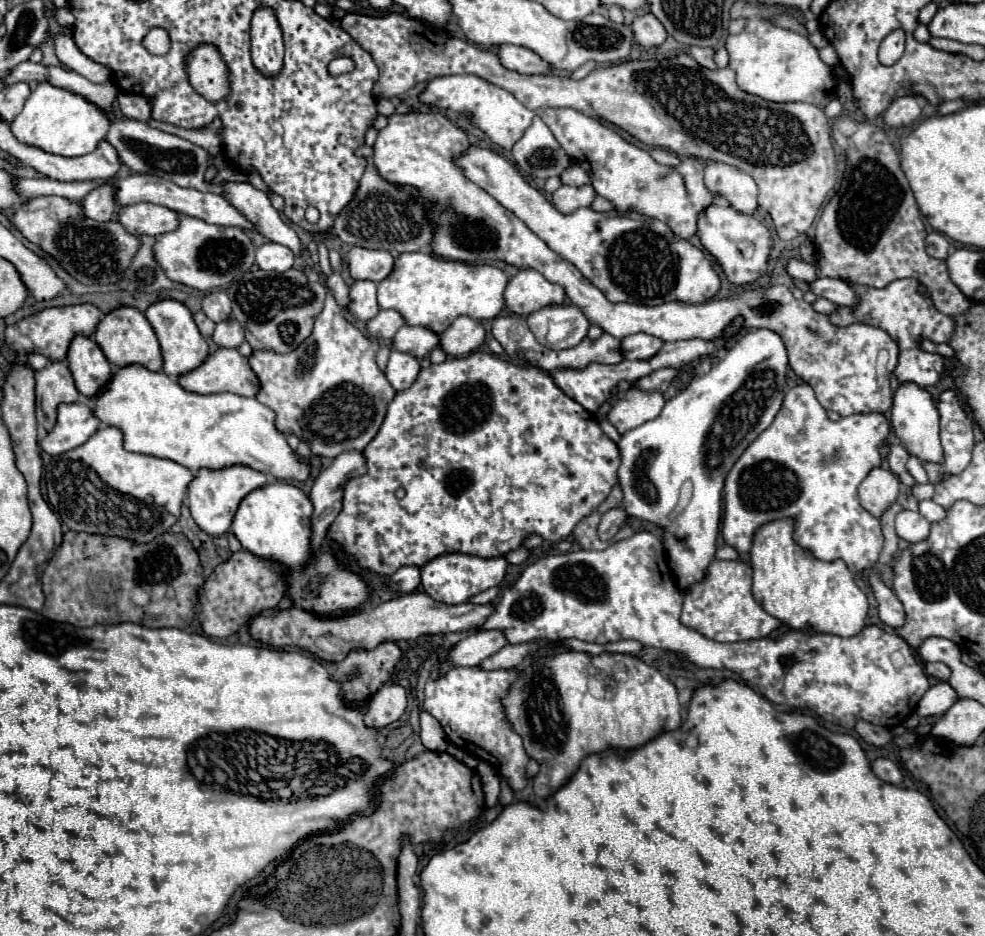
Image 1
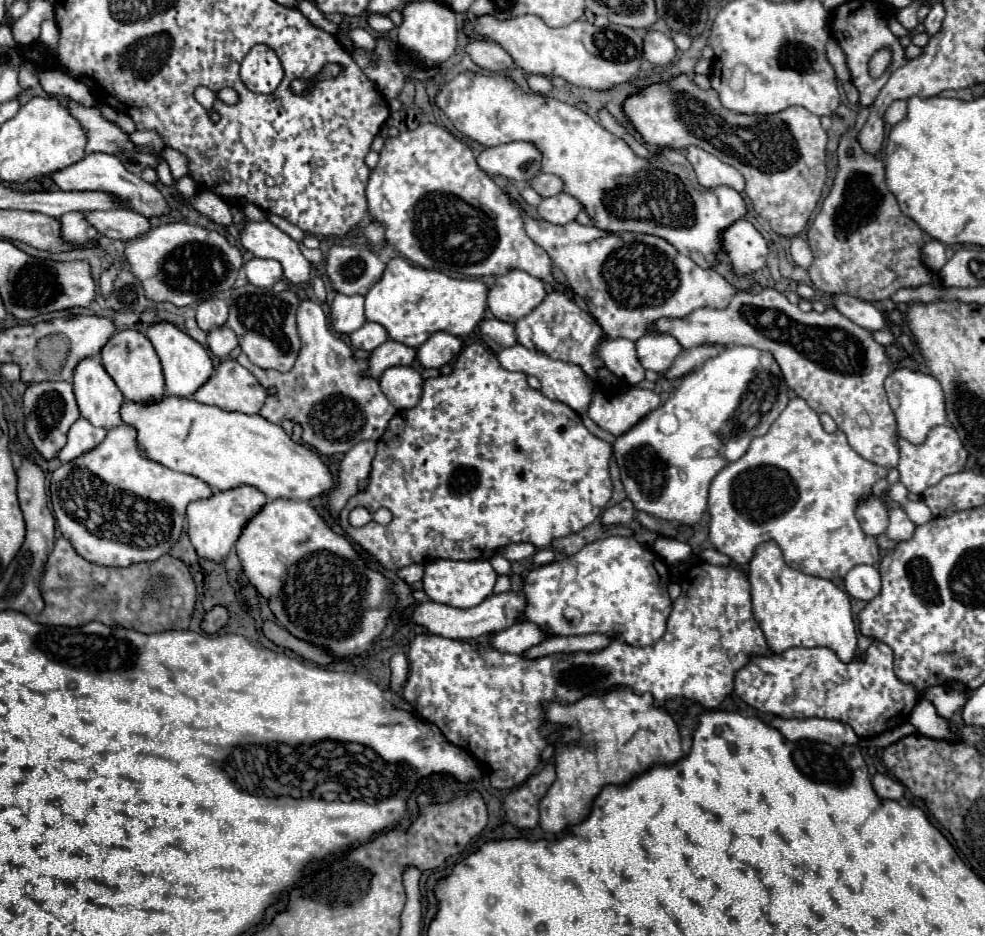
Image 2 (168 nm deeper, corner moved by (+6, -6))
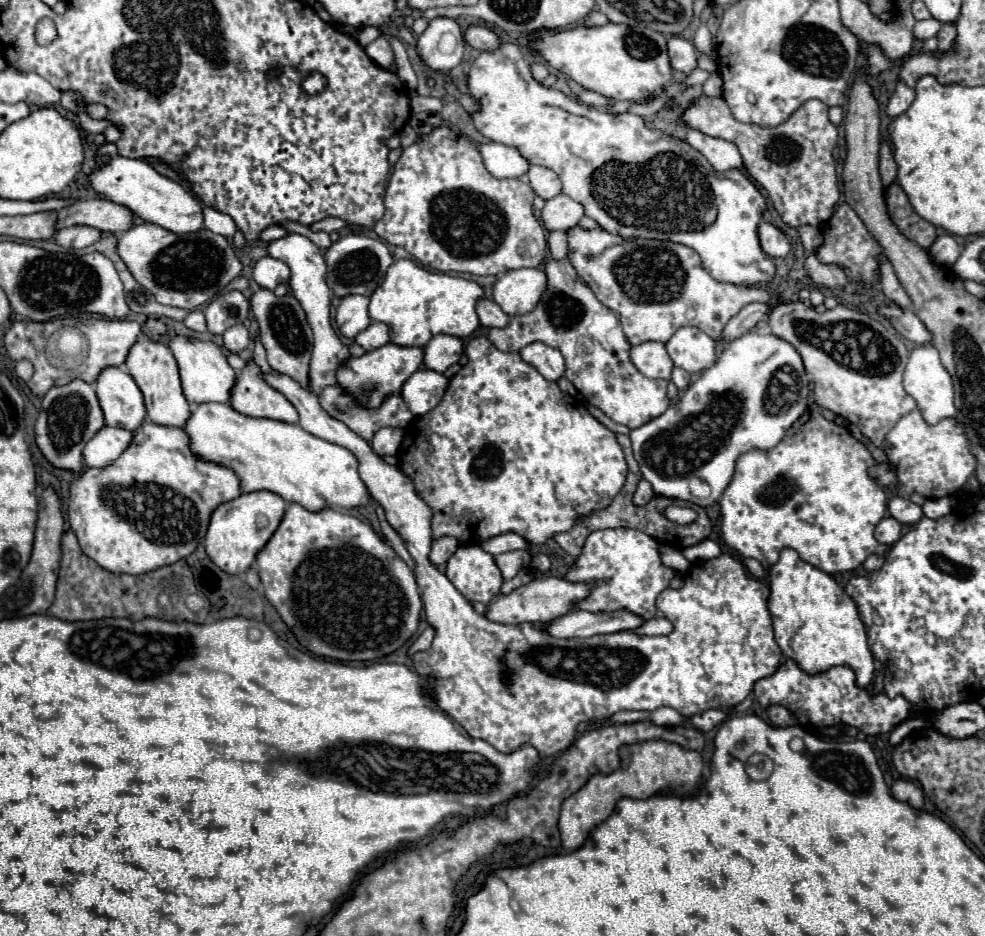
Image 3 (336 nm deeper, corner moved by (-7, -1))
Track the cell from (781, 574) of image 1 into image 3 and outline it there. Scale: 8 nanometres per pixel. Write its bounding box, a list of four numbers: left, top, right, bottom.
[768,548,874,688]

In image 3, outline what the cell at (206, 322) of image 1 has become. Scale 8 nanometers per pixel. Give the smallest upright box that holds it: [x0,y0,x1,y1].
[184,310,206,332]

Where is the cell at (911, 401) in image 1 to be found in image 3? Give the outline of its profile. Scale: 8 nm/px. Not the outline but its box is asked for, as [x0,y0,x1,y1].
[904,346,956,424]

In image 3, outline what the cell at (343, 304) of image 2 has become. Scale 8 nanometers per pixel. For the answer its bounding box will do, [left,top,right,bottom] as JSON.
[336,294,370,338]

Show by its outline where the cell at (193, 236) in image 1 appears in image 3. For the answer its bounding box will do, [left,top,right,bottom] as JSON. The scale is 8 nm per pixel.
[118,224,242,310]

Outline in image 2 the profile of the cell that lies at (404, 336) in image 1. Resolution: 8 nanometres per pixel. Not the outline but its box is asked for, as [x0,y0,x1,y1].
[365,339,415,381]

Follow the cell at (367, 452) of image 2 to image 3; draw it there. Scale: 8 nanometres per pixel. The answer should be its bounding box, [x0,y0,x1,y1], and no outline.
[370,428,404,456]

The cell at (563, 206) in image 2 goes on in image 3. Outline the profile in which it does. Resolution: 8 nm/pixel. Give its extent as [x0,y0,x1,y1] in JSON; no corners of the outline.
[542,194,584,230]

